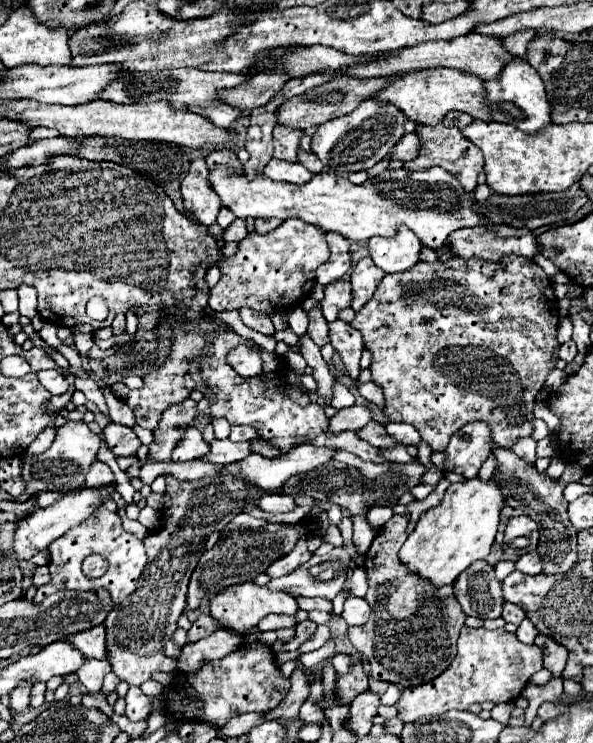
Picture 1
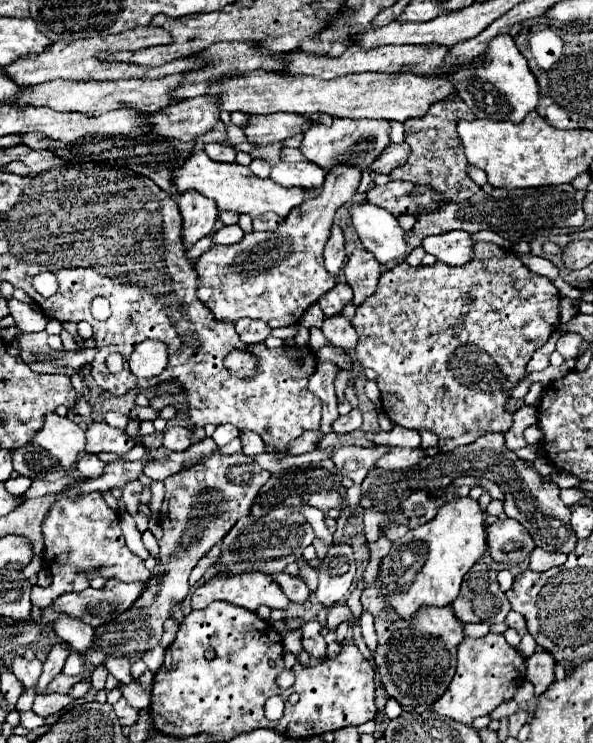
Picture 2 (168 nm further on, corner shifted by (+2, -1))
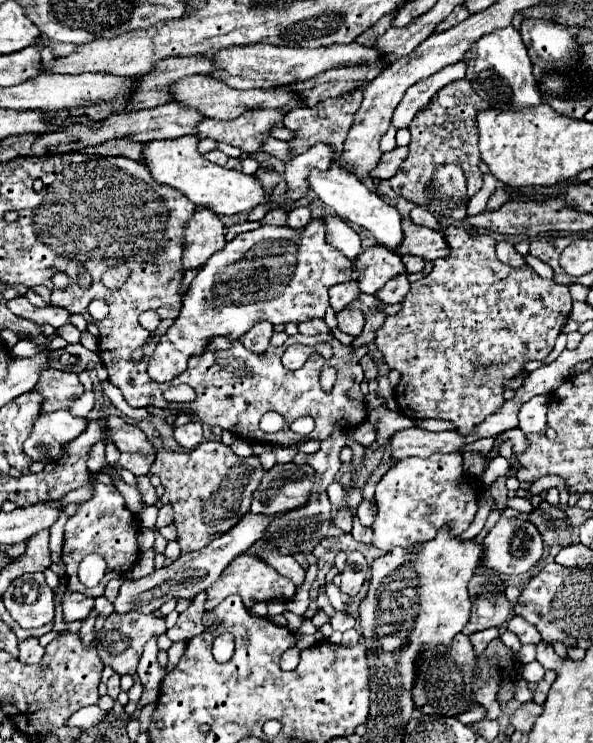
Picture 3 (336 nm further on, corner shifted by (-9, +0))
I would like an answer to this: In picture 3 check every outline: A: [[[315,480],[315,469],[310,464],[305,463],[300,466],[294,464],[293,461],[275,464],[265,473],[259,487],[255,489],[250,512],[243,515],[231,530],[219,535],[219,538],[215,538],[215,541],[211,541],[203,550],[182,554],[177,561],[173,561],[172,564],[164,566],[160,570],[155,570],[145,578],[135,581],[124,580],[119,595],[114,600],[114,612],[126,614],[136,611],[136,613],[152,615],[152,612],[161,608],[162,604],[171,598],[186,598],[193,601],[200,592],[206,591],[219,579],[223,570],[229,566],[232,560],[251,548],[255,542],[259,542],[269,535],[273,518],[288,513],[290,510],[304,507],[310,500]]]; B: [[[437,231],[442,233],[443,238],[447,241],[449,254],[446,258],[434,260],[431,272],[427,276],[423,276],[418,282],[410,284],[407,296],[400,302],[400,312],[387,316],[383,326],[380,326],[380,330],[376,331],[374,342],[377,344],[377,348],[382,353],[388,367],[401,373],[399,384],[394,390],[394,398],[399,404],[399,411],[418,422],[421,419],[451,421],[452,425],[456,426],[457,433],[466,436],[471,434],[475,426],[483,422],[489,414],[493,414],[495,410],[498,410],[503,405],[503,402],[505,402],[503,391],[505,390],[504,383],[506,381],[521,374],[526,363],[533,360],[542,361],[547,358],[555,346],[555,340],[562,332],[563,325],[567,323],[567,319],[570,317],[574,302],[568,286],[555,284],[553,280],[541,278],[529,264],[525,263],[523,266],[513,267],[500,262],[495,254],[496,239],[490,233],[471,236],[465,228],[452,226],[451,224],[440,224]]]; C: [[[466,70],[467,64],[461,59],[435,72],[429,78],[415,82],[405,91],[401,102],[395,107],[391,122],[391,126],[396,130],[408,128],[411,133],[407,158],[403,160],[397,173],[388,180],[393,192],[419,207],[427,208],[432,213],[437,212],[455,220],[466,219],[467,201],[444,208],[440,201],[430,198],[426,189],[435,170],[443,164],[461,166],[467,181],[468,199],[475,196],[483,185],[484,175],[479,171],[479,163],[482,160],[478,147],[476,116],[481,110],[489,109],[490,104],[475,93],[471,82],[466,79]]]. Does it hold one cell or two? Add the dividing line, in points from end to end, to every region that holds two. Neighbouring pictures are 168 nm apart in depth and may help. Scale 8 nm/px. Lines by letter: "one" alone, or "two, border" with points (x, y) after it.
A: two, border (250, 512), (264, 513), (277, 515)
B: one
C: two, border (465, 79), (456, 79), (441, 87), (412, 118), (409, 128)

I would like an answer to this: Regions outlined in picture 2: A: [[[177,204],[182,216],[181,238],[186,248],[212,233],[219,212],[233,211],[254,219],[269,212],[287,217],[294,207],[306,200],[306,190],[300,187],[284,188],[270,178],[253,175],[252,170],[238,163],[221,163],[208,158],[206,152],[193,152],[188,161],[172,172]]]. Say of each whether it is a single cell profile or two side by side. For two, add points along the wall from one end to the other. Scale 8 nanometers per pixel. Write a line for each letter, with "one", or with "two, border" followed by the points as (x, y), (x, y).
A: two, border (176, 197), (188, 189), (193, 189), (210, 198), (215, 203), (218, 212)

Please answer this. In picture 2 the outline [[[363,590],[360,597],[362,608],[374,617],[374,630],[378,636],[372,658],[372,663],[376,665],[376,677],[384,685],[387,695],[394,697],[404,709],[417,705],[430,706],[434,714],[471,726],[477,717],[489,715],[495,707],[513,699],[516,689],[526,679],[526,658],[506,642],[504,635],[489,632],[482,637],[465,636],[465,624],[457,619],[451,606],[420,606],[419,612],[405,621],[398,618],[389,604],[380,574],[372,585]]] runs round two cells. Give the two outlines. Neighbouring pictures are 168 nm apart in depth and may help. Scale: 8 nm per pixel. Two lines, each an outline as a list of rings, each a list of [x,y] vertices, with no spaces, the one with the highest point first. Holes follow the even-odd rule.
[[[380,574],[372,585],[363,589],[360,601],[364,611],[374,617],[378,636],[372,658],[376,677],[389,697],[394,697],[404,709],[411,706],[433,705],[454,678],[457,667],[457,648],[465,637],[465,624],[457,619],[451,606],[420,606],[419,612],[407,621],[399,619],[388,602]]]
[[[486,633],[482,637],[465,636],[457,648],[457,667],[447,691],[431,705],[431,712],[456,722],[472,725],[480,716],[489,715],[504,701],[513,699],[526,679],[526,658],[511,647],[504,635]]]

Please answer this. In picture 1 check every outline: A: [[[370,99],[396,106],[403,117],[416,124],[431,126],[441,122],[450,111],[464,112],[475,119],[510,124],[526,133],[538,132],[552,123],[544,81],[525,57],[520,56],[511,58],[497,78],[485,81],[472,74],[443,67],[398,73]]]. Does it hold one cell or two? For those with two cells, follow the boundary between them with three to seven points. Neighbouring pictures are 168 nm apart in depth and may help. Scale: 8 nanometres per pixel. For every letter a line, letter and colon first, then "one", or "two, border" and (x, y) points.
A: two, border (483, 81), (483, 97), (491, 120)

